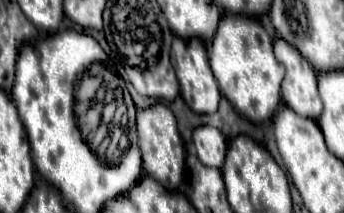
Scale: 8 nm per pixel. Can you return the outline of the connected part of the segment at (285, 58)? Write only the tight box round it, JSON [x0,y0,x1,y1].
[273,39,323,121]

